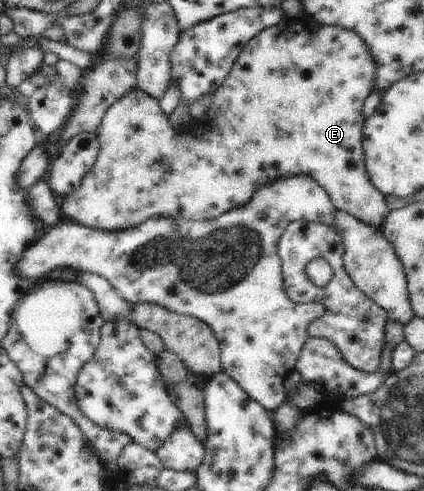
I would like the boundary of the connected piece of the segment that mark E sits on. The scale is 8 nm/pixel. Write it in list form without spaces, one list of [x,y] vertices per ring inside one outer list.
[[[283,20],[275,26],[262,30],[254,36],[235,59],[231,72],[223,81],[223,84],[215,89],[213,100],[207,112],[201,118],[192,118],[190,127],[183,130],[175,129],[169,123],[168,116],[162,111],[160,101],[135,88],[112,104],[103,115],[101,124],[96,130],[99,139],[99,150],[95,164],[83,177],[80,185],[71,191],[66,197],[59,200],[61,206],[61,218],[71,220],[73,223],[84,227],[94,228],[100,231],[124,231],[143,224],[151,217],[208,221],[219,218],[230,210],[245,206],[253,196],[253,193],[279,179],[294,177],[295,175],[307,175],[319,186],[325,189],[338,211],[354,216],[365,224],[380,227],[386,216],[390,213],[385,195],[371,182],[369,173],[364,163],[364,150],[362,145],[362,128],[365,117],[362,115],[362,106],[365,99],[372,93],[376,79],[376,62],[368,49],[364,38],[355,29],[346,29],[341,25],[323,25],[317,23],[301,24],[299,20]]]

